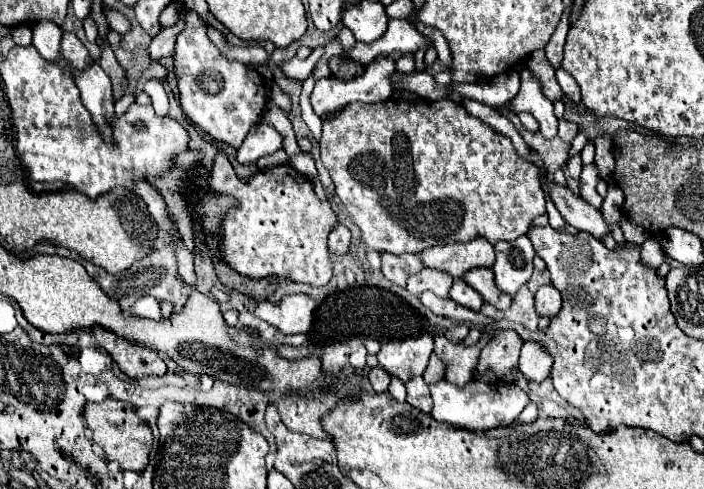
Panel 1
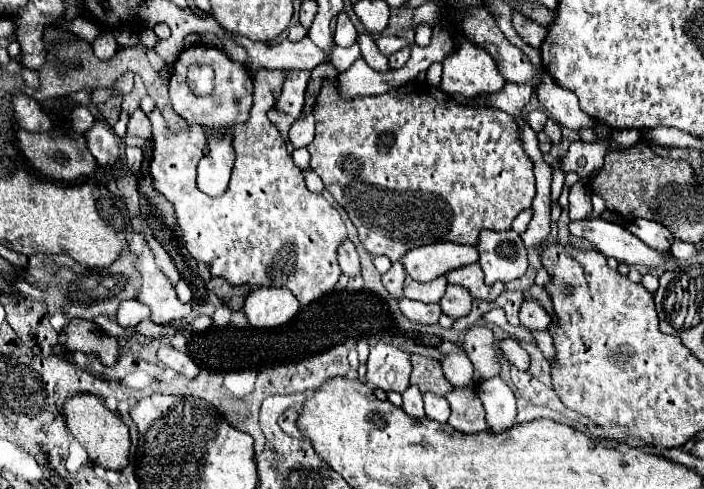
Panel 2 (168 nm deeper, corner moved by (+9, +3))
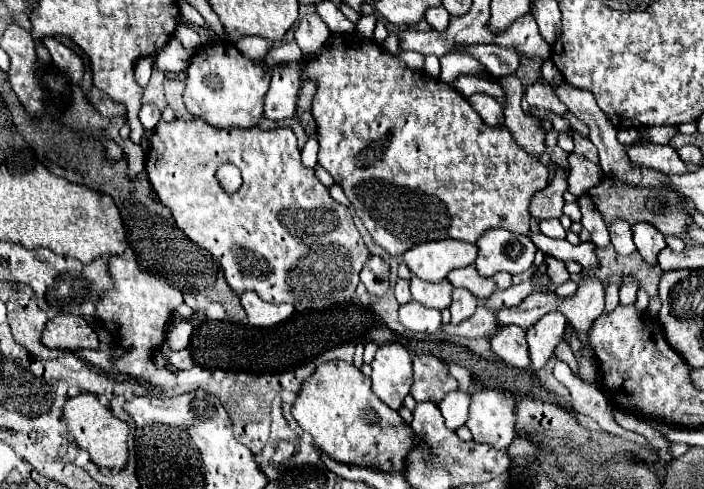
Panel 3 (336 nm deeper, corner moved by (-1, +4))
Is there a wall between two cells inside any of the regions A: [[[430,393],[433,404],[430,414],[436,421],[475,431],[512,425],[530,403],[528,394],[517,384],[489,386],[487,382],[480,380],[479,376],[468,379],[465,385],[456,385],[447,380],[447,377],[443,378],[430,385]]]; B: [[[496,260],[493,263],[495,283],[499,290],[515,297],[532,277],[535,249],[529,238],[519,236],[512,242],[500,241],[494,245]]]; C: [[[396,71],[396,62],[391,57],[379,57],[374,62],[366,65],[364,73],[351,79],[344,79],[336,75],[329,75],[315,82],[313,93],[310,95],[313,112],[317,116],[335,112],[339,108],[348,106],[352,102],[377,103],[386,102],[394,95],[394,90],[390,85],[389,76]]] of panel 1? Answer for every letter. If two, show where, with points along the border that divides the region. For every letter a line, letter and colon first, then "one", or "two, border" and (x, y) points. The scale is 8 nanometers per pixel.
A: one
B: one
C: one

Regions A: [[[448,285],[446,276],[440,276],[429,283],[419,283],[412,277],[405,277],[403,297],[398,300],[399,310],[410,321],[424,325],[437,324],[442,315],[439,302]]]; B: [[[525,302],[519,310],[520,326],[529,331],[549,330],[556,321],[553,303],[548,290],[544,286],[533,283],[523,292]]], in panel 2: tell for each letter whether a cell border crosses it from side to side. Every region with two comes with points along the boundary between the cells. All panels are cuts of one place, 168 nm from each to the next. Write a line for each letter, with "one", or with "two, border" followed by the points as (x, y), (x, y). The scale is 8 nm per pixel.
A: two, border (403, 297), (426, 303), (438, 303)
B: two, border (525, 300), (536, 301), (553, 321)

